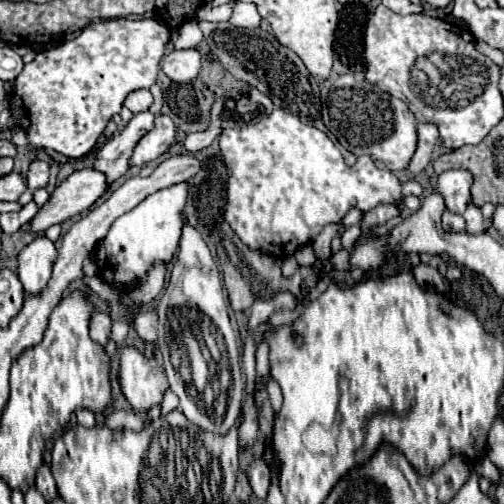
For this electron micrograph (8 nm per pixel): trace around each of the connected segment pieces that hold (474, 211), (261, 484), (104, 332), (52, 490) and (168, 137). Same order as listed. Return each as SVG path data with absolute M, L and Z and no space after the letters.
M467 206L467 210L463 212L463 218L467 222L467 232L471 234L483 234L485 232L485 224L483 224L483 216L481 210L477 206Z
M257 458L251 468L249 468L249 484L253 488L253 494L257 498L267 498L267 488L269 488L269 466Z
M109 310L95 312L93 320L91 320L91 338L95 342L109 342L111 326L113 326L113 318L111 318Z
M43 464L39 470L37 470L37 490L43 494L43 498L47 502L51 502L55 496L57 496L57 486L55 486L55 480L51 476L51 470L47 464Z
M155 116L155 126L137 142L129 164L143 166L155 158L159 158L165 150L169 150L175 138L175 126L169 116Z

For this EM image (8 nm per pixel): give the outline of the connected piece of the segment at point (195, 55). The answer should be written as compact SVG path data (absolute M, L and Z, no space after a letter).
M197 48L173 50L163 58L161 68L173 82L189 82L201 70L201 54Z

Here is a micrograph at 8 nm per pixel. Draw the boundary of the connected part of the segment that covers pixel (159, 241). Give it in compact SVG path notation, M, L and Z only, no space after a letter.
M179 182L169 188L157 190L155 194L147 196L145 202L139 202L133 210L119 216L107 236L103 238L101 246L97 248L97 266L101 270L101 278L107 284L117 284L121 288L131 288L135 280L143 280L147 270L153 262L171 262L183 228L183 206L187 202L189 184Z

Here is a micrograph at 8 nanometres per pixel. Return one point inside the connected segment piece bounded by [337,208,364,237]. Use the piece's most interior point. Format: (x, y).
(354, 216)

